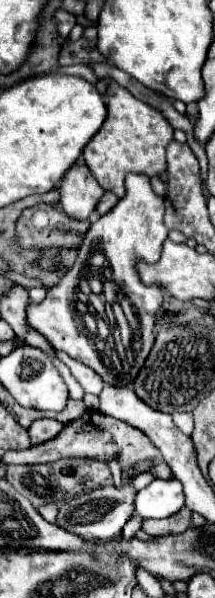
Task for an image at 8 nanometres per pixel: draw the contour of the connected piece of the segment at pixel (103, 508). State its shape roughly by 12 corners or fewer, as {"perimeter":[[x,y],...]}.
{"perimeter":[[129,484],[61,504],[57,526],[111,540],[131,518]]}

